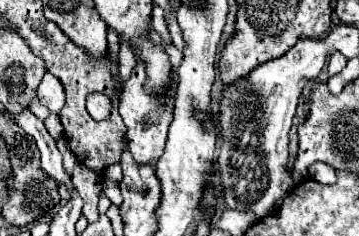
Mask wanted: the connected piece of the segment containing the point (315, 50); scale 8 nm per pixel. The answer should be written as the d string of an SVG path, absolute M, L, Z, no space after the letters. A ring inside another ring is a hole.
M301 40L281 58L263 62L247 76L223 88L217 114L221 142L215 168L219 172L223 200L229 208L253 212L261 220L275 214L281 198L289 194L293 182L287 170L289 128L301 90L307 84L305 76L319 76L331 52L333 44L327 40Z

